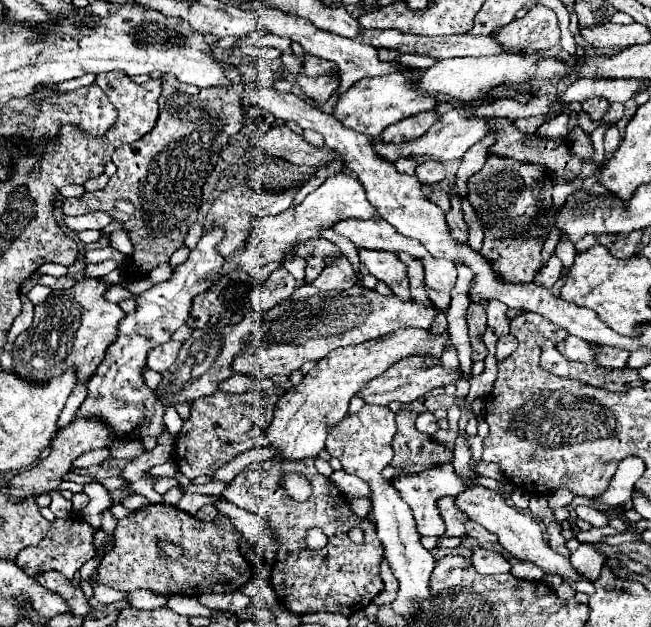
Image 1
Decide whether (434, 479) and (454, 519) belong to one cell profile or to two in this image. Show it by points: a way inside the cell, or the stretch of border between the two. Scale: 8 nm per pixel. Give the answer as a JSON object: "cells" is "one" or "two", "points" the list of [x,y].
{"cells":"two","points":[[445,535],[445,522],[444,519],[440,516],[437,501],[440,498],[446,496],[454,497]]}

